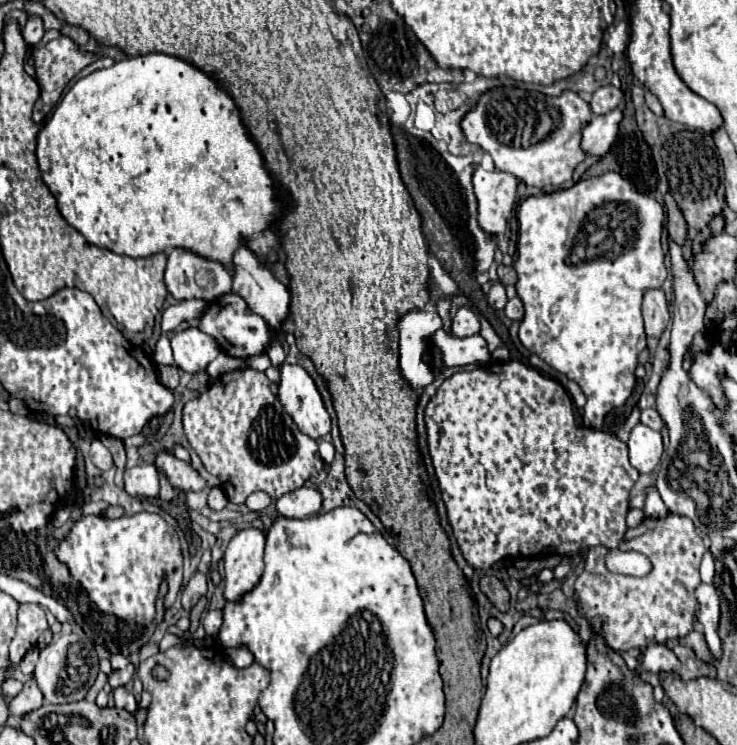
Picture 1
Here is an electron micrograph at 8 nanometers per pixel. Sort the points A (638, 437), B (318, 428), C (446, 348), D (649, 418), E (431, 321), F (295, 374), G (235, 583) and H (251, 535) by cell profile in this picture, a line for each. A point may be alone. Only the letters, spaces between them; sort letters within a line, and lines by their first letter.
A
B F
C
D
E
G H

